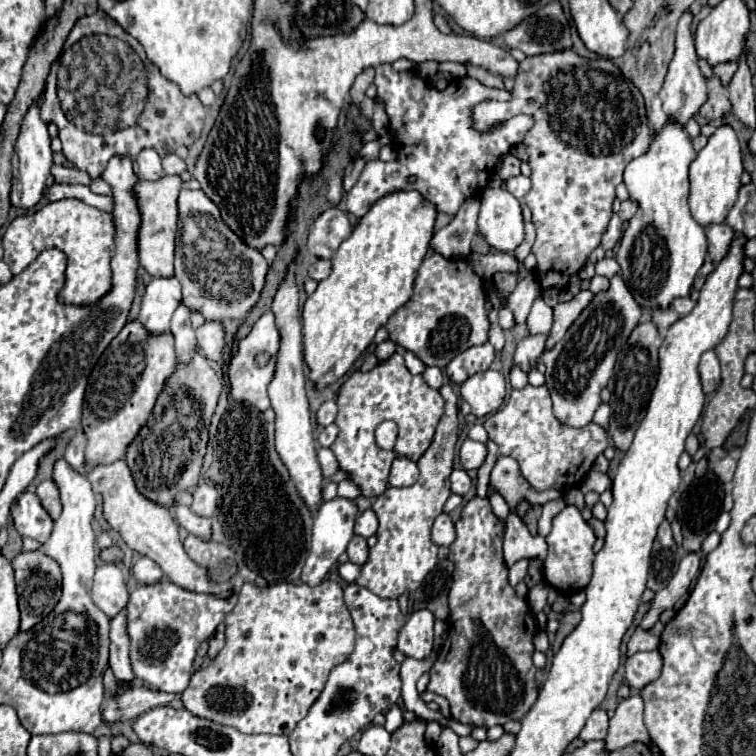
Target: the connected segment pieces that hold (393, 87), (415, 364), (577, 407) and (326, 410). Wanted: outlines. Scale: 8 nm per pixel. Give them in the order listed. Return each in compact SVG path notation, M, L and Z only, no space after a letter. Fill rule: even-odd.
M382 63L376 67L374 85L378 89L376 99L384 103L390 119L388 129L394 139L392 147L396 151L396 159L388 163L380 159L368 161L358 183L346 193L346 207L358 219L362 219L378 199L410 189L418 191L426 201L430 201L436 211L454 215L466 199L480 193L480 187L486 187L482 179L486 177L488 181L488 177L494 175L500 157L506 155L516 143L522 143L524 135L534 125L532 115L516 115L488 135L468 127L468 117L474 103L486 99L512 99L508 91L490 89L472 77L452 79L448 87L440 91L414 71L394 71L390 63ZM408 175L416 175L418 181L408 183Z
M404 351L404 359L406 359L406 367L416 375L416 373L422 373L424 371L424 363L410 351Z
M620 273L610 277L610 287L594 295L590 305L572 323L566 335L542 355L546 365L546 385L552 395L554 415L570 425L584 427L592 421L594 411L600 405L600 391L606 387L610 375L614 373L616 355L626 345L632 329L640 323L642 309L634 301Z
M326 401L326 403L322 403L322 407L320 407L320 411L318 411L318 423L330 425L330 423L334 423L336 415L338 415L338 405L336 405L336 401Z

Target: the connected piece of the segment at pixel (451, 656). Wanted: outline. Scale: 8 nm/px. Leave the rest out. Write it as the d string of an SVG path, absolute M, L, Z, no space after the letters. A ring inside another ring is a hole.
M474 497L466 503L460 521L456 523L456 541L450 545L448 559L454 563L450 603L450 631L436 663L430 669L428 691L442 695L450 703L450 717L470 727L494 727L508 721L520 721L538 699L536 667L532 663L532 635L536 633L536 619L526 599L518 597L508 583L508 567L502 559L504 523L498 521L490 509L488 499Z

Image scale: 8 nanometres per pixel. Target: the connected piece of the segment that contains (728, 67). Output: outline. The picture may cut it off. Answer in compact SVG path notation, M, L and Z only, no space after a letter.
M730 61L730 63L718 63L718 65L714 65L714 67L712 67L714 75L722 81L722 85L724 85L724 87L732 81L732 77L734 77L736 69L738 69L738 63L736 63L736 61Z

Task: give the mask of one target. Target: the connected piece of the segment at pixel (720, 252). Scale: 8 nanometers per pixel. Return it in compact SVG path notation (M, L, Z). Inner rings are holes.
M712 223L706 227L706 237L708 237L708 257L714 263L720 263L728 255L730 245L736 239L736 233L732 231L732 227L724 223Z

